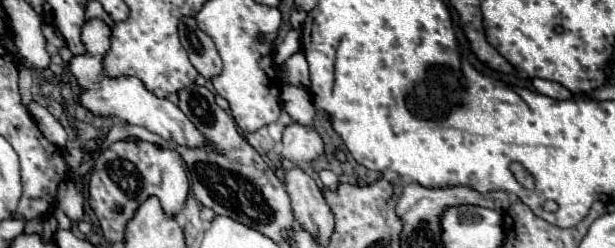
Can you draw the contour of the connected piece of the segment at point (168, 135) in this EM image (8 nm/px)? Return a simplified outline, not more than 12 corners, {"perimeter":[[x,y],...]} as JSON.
{"perimeter":[[88,20],[88,54],[68,68],[94,114],[116,116],[164,140],[214,148],[166,98],[138,78],[98,80],[110,26]]}

